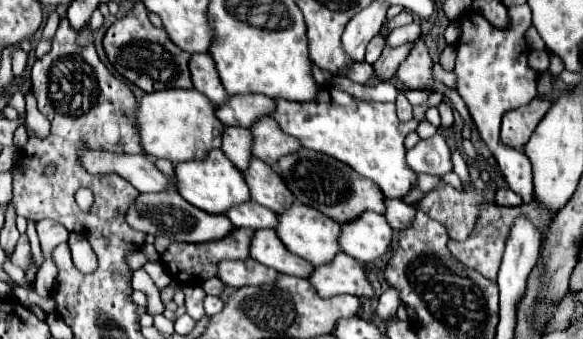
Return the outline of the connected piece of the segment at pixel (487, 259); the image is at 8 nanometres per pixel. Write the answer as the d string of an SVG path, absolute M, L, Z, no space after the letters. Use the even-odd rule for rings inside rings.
M481 203L481 211L479 217L475 221L475 227L471 231L471 235L465 241L449 241L449 251L453 253L455 259L459 259L463 265L477 269L481 275L485 275L487 279L495 281L497 279L497 271L499 271L499 263L503 257L503 245L505 245L505 237L509 233L509 225L513 225L517 215L525 215L533 221L535 227L541 227L545 221L545 213L537 207L537 205L519 205L519 207L499 207L495 203Z

